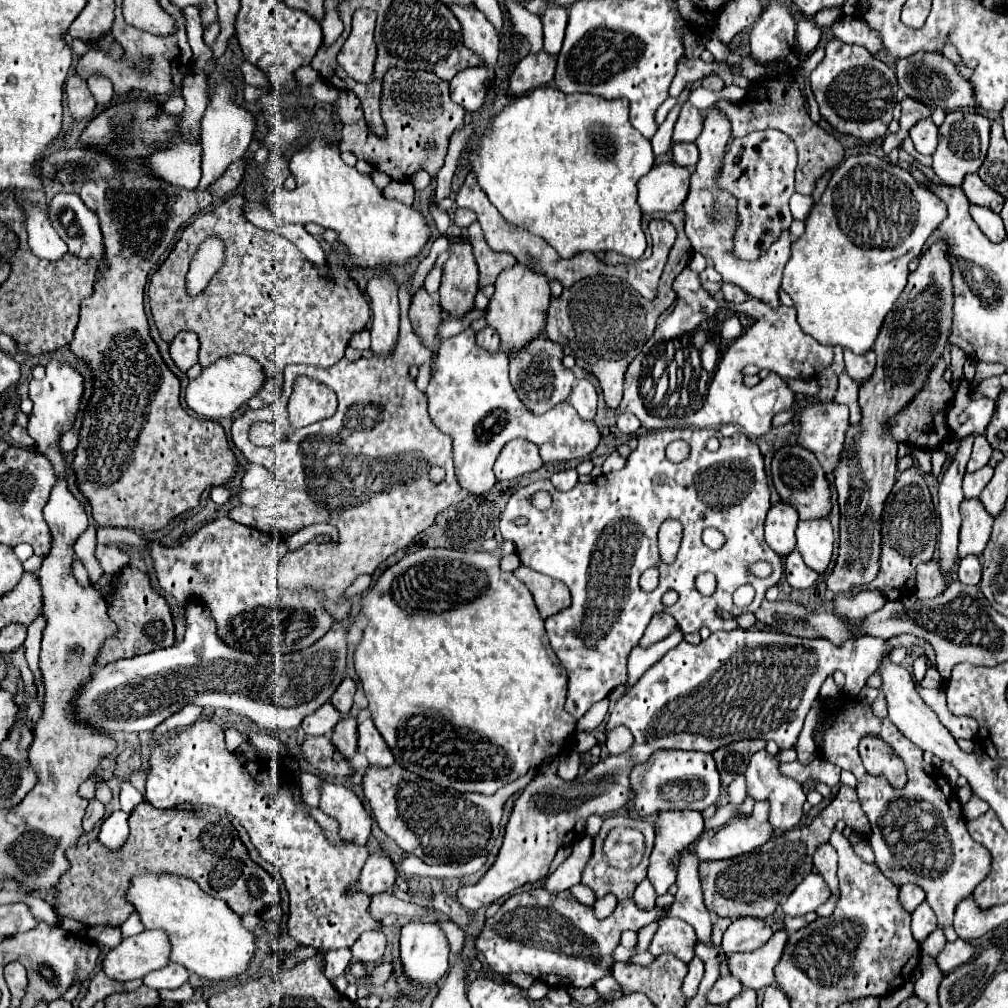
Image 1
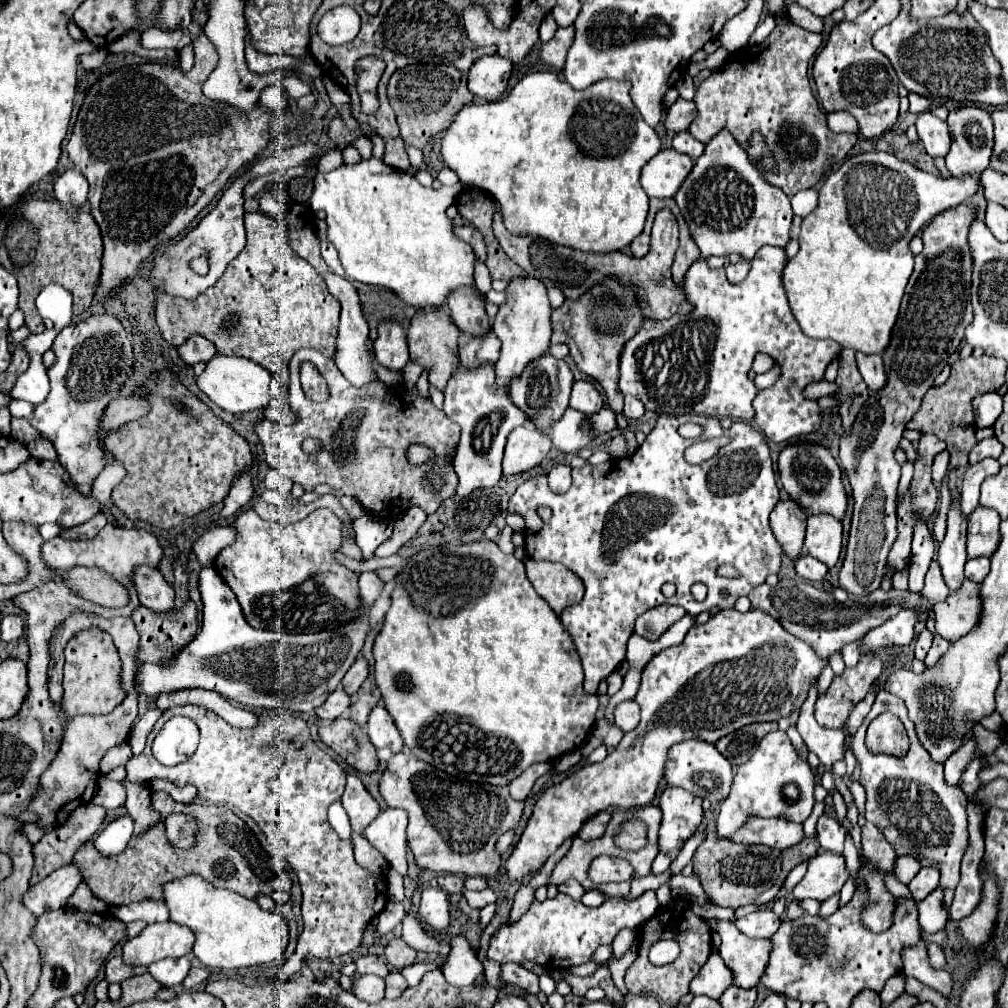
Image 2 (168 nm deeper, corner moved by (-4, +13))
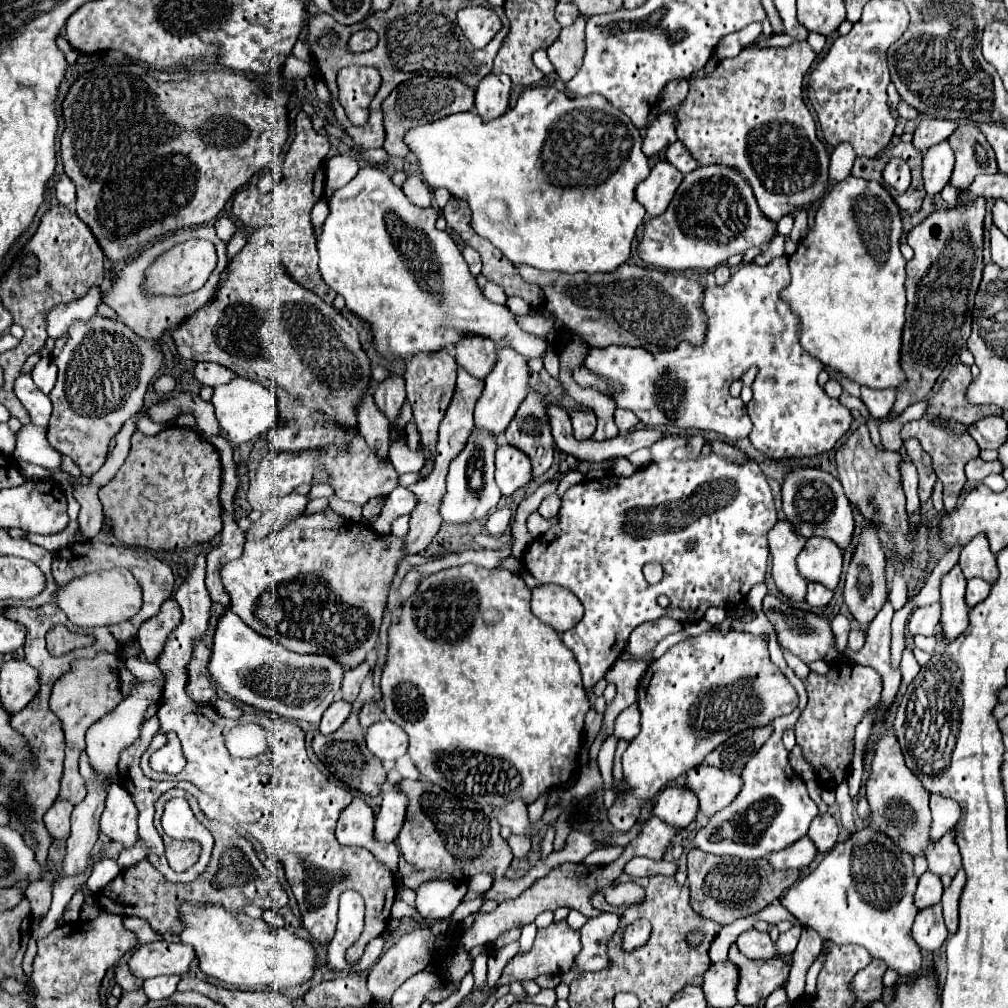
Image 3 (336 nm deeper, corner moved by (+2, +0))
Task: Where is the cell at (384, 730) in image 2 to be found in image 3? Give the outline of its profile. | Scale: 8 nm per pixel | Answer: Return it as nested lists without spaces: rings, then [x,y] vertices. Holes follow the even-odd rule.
[[[390,719],[370,725],[366,731],[368,749],[382,761],[394,761],[402,757],[408,749],[408,735],[402,727],[394,725]]]

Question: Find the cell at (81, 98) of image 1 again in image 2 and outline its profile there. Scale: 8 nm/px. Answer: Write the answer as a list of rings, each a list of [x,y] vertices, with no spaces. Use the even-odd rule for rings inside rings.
[[[98,50],[94,54],[84,54],[84,56],[80,56],[80,62],[82,62],[84,70],[98,70],[104,64],[104,52]]]

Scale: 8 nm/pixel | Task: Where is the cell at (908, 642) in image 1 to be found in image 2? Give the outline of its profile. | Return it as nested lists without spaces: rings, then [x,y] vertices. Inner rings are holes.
[[[974,722],[972,730],[978,749],[985,755],[991,755],[1003,743],[997,732],[985,729],[980,723]]]

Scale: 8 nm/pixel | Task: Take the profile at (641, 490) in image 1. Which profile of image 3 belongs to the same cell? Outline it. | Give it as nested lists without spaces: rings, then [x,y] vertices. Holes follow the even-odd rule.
[[[676,435],[652,445],[652,463],[632,477],[604,475],[570,487],[562,499],[562,517],[558,525],[542,537],[544,545],[530,545],[526,549],[524,565],[536,581],[540,583],[540,579],[544,579],[544,583],[566,587],[586,609],[584,619],[562,635],[566,647],[576,655],[586,689],[592,689],[594,683],[606,675],[618,655],[626,649],[628,635],[640,623],[654,621],[662,615],[680,623],[700,621],[706,613],[706,589],[708,593],[714,593],[716,607],[728,609],[742,603],[754,583],[764,581],[768,559],[766,535],[778,521],[772,491],[764,473],[752,459],[742,465],[732,465],[730,461],[712,457],[712,453],[702,453],[690,461],[676,461],[672,449],[684,447],[686,439],[686,435]],[[690,541],[694,543],[694,549],[686,549],[686,543]],[[648,561],[658,561],[666,569],[666,575],[658,585],[648,585],[642,575],[642,567]],[[658,595],[670,599],[668,609],[662,609],[656,603]]]

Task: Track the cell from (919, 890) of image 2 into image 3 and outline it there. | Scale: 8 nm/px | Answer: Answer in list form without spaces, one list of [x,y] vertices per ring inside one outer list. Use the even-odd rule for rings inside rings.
[[[926,871],[920,881],[918,881],[918,889],[916,889],[916,907],[918,909],[926,909],[926,907],[932,907],[936,903],[940,903],[940,897],[942,897],[942,881],[938,875]]]

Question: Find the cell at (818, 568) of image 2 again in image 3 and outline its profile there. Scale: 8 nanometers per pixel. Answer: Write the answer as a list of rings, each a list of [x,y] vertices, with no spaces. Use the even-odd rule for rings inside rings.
[[[808,583],[808,595],[806,595],[806,603],[812,607],[826,607],[834,597],[834,591],[824,589],[822,585],[816,583]]]

